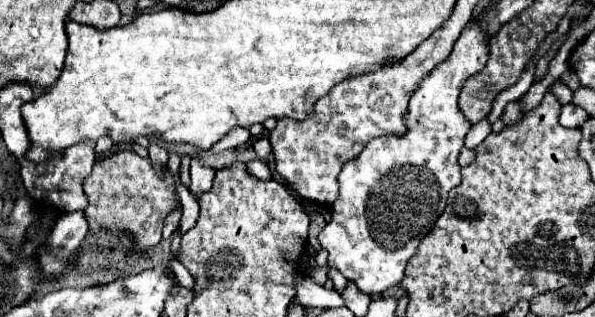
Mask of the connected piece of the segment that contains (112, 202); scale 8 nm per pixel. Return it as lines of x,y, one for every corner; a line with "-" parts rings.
122,150
96,162
92,174
84,180
84,192
90,200
84,210
90,220
90,232
98,234
100,228
106,228
106,232
132,232
136,236
136,248
142,252
160,242
162,222
174,210
178,200
172,174
166,172
166,178
160,178
152,168
150,158
140,158
132,150

